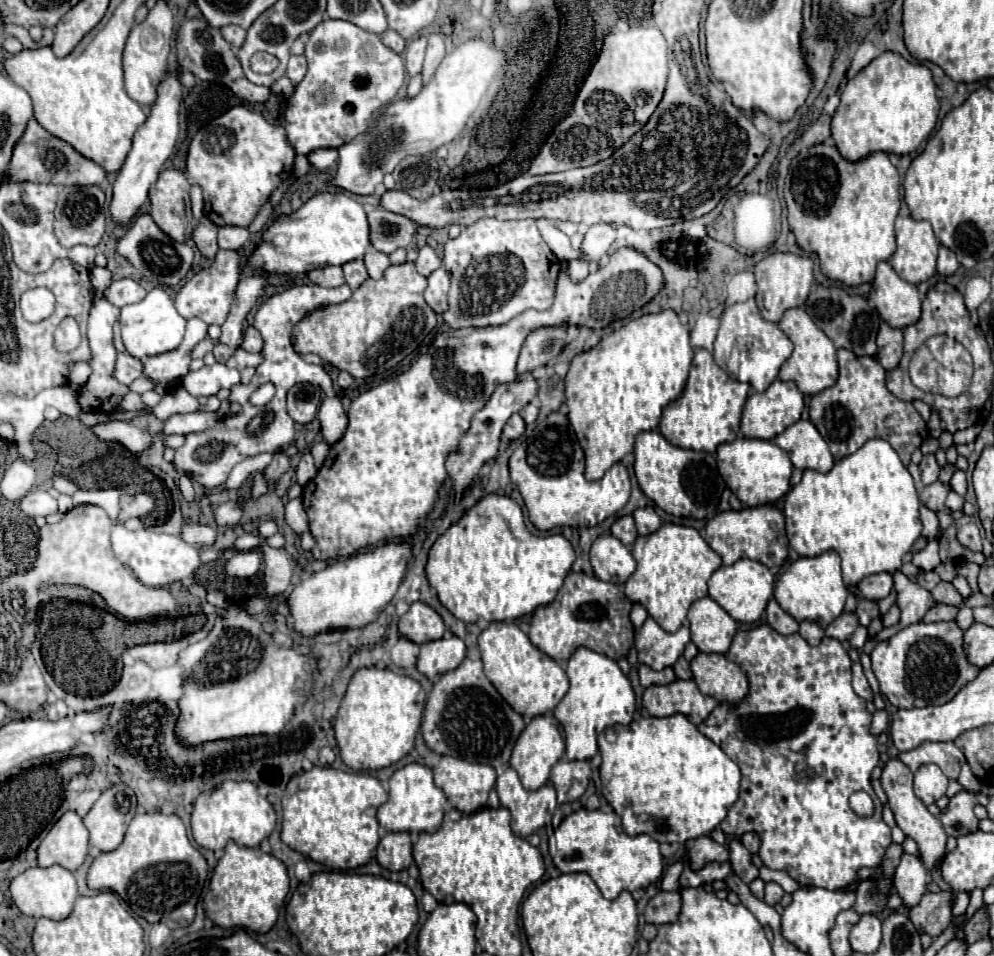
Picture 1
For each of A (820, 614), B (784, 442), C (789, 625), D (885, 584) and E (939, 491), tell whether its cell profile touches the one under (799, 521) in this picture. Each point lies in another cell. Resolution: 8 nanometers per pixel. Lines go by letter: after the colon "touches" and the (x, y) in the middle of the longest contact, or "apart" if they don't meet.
A: touches (838, 556)
B: touches (819, 470)
C: apart
D: touches (873, 574)
E: touches (919, 498)

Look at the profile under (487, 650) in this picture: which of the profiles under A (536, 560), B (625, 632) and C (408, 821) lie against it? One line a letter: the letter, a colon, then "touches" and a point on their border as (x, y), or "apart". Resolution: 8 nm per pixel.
A: touches (499, 621)
B: touches (541, 650)
C: apart

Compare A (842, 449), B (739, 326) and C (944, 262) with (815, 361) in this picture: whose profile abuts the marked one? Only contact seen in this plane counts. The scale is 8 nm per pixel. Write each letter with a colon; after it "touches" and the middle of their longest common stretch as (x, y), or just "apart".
A: touches (836, 379)
B: touches (792, 347)
C: apart

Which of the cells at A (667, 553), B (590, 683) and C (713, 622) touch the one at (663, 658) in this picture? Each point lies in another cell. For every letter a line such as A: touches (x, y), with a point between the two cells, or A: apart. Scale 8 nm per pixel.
A: touches (663, 628)
B: apart
C: touches (689, 630)

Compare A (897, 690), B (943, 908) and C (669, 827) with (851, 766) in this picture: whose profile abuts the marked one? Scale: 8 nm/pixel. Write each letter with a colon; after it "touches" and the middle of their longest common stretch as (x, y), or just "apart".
A: apart
B: apart
C: touches (732, 760)

